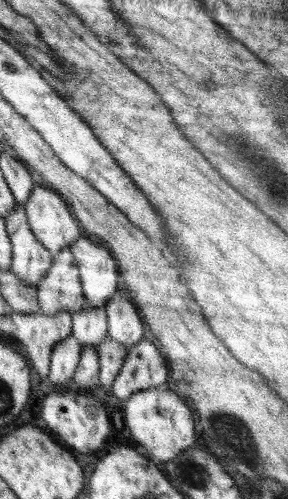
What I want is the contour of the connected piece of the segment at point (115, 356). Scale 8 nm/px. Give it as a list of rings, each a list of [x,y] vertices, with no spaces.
[[[109,335],[105,337],[105,341],[97,347],[96,351],[99,355],[99,381],[100,387],[105,391],[109,390],[117,377],[117,373],[123,367],[123,361],[127,355],[127,350],[123,345],[119,345],[113,341]]]

